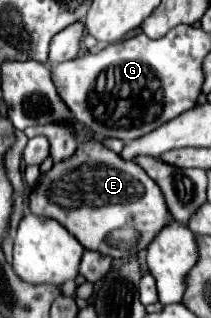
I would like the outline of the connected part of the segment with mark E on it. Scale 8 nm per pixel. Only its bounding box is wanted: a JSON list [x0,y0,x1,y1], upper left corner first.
[29,144,171,258]

